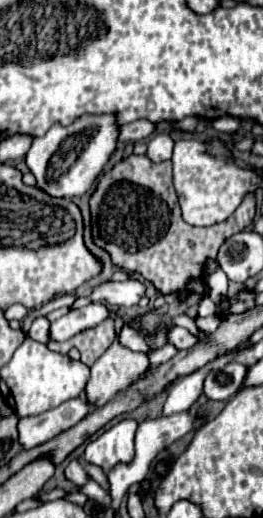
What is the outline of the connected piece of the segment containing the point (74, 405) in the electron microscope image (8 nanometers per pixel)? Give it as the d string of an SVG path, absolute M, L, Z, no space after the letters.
M79 396L73 398L71 402L63 402L63 406L57 406L55 410L47 410L37 416L19 418L17 430L19 430L21 450L31 450L49 442L61 432L73 428L79 420L83 420L93 410L95 408L83 396Z

